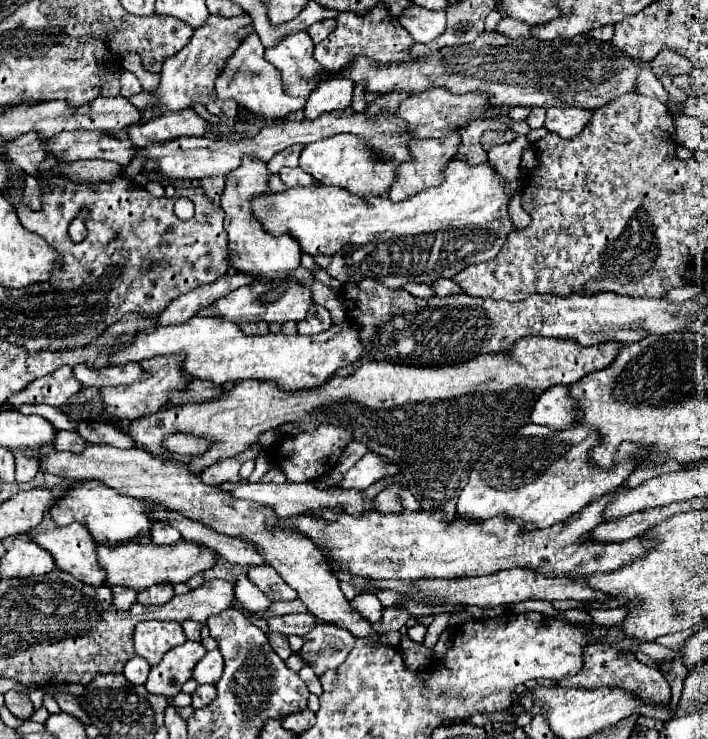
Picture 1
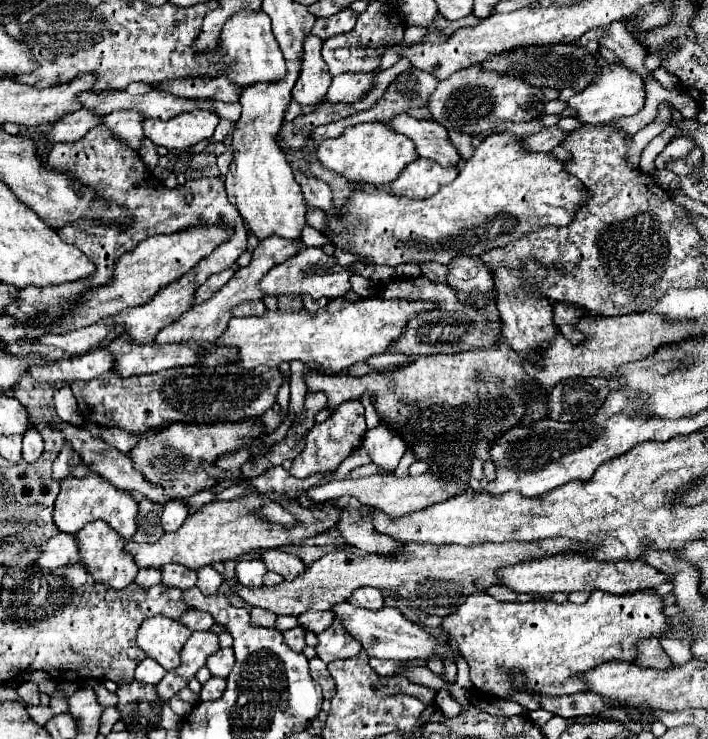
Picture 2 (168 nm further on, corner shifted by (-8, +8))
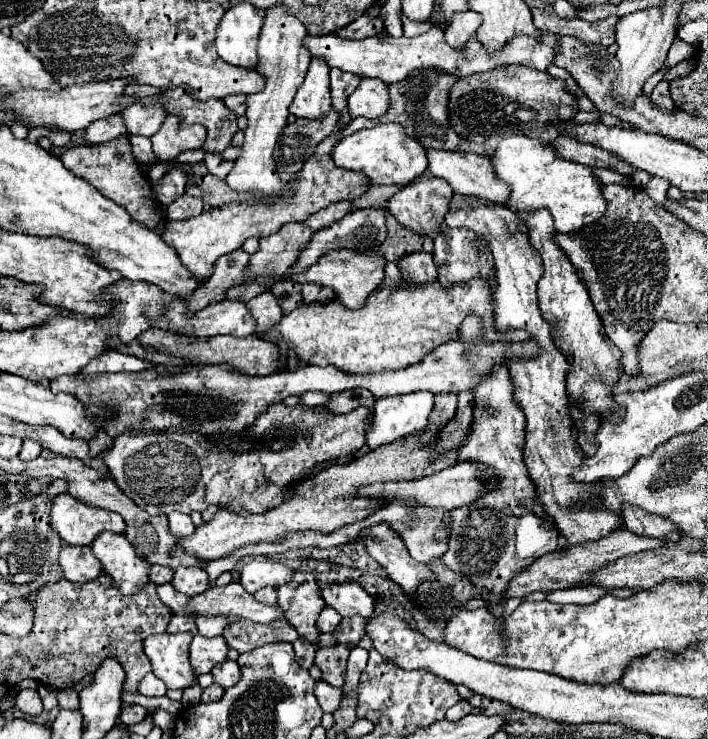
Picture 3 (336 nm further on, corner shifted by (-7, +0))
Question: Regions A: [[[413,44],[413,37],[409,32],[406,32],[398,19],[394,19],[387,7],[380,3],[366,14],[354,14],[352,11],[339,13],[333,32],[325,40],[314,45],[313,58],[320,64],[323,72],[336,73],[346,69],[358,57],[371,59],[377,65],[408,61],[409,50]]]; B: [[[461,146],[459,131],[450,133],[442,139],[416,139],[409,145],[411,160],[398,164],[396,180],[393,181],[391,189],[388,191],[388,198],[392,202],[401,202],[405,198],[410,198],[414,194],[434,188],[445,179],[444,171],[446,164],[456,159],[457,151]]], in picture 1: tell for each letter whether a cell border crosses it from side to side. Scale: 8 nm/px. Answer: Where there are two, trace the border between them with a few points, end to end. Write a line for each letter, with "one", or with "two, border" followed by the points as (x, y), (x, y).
A: one
B: one

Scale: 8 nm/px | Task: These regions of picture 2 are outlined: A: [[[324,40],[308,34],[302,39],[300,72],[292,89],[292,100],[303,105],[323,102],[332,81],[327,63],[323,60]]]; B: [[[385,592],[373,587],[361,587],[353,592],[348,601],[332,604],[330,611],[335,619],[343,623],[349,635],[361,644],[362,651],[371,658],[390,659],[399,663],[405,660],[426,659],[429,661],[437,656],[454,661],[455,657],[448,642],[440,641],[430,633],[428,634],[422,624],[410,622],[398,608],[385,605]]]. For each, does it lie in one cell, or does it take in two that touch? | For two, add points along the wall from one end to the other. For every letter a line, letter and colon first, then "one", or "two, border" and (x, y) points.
A: one
B: two, border (347, 601), (374, 610), (385, 605)

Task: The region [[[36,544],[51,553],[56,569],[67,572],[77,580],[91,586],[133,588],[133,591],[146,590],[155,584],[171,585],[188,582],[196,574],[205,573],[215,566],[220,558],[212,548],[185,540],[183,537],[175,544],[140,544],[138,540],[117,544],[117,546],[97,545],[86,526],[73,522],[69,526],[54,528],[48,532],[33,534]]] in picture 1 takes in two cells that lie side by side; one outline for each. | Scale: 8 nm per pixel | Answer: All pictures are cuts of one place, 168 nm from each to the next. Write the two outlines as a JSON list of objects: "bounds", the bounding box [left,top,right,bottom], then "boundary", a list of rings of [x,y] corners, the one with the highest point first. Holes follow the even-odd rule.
[{"bounds":[32,522,106,586],"boundary":[[[77,522],[63,527],[54,525],[54,528],[49,529],[48,532],[33,534],[32,539],[45,551],[51,553],[51,556],[55,559],[56,569],[67,572],[77,580],[91,586],[106,585],[106,572],[102,571],[102,566],[99,564],[97,542],[95,542],[86,526]]]},{"bounds":[97,537,220,591],"boundary":[[[183,537],[175,544],[158,545],[140,544],[138,540],[117,544],[117,546],[98,545],[97,554],[102,571],[106,572],[106,585],[117,585],[133,588],[133,591],[146,590],[155,584],[168,583],[171,585],[188,582],[196,574],[205,573],[215,566],[220,558],[212,548],[185,540]]]}]

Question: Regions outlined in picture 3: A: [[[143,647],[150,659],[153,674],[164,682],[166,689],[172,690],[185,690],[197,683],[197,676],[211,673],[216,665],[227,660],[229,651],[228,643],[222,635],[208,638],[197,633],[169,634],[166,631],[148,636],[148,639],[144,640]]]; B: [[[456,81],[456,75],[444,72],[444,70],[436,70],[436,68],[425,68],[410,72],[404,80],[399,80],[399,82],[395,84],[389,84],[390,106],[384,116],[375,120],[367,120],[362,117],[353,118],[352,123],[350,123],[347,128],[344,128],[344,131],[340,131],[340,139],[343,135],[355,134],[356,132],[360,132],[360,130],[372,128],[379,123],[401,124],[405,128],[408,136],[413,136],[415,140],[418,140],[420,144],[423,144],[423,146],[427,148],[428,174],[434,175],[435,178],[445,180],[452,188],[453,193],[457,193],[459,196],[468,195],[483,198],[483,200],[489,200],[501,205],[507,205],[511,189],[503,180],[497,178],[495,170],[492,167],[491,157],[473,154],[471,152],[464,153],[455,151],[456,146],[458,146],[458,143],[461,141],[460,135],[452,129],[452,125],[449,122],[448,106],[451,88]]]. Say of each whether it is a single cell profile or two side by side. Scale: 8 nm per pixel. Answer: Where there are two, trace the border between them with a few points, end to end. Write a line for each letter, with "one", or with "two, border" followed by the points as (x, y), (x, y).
A: two, border (194, 635), (188, 650), (189, 661), (196, 676)
B: two, border (427, 149), (434, 148), (454, 151)

